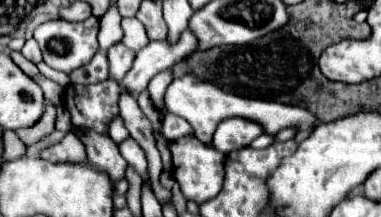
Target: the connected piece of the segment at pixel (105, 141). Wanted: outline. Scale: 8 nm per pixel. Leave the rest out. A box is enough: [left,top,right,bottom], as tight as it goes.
[73,127,127,181]

